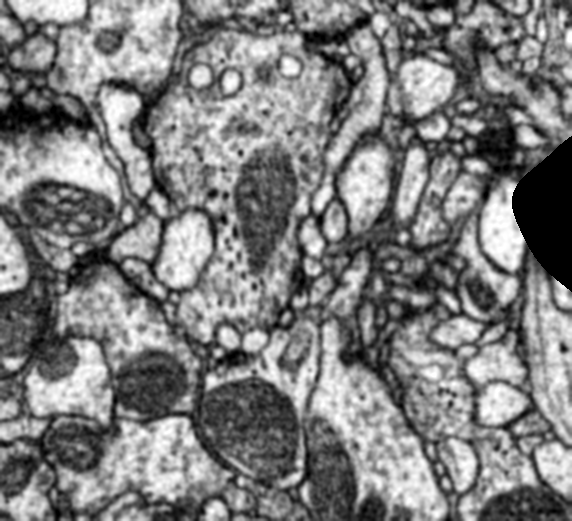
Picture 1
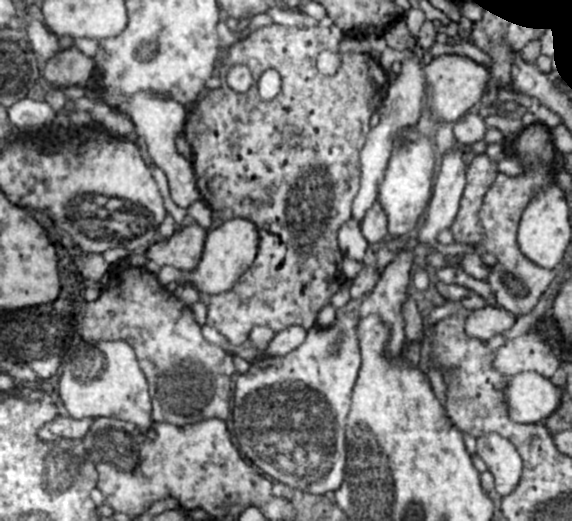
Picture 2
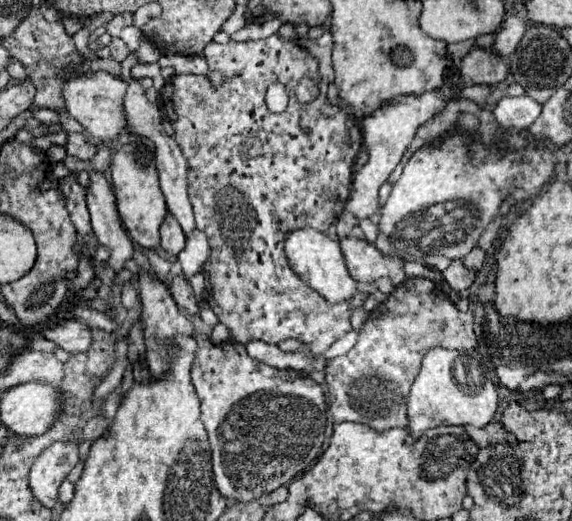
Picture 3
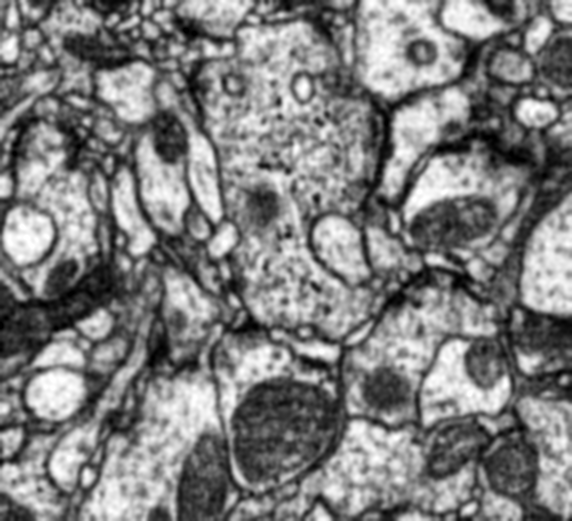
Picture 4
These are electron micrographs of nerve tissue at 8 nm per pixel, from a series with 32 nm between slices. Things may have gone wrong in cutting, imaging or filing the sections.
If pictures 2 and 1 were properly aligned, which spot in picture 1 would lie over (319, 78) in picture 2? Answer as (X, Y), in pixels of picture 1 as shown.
(279, 80)

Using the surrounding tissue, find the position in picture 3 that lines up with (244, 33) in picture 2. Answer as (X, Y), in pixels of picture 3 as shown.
(303, 45)

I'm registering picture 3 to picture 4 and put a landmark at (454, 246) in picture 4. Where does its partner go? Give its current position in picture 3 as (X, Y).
(433, 254)

